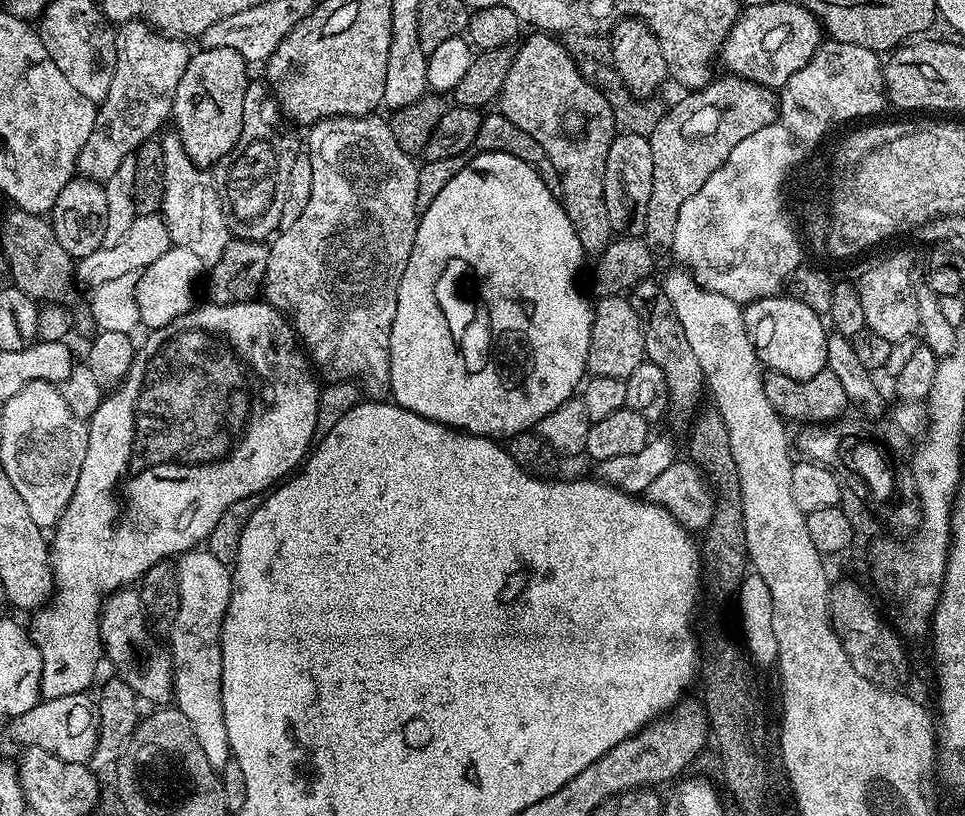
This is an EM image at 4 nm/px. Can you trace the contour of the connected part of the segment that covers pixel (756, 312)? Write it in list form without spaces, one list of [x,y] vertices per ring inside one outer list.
[[[781,294],[758,298],[754,302],[743,305],[743,310],[746,334],[754,346],[756,357],[760,359],[760,363],[765,369],[790,374],[790,378],[805,380],[806,378],[814,378],[814,374],[818,374],[823,368],[828,367],[827,340],[830,333],[829,329],[818,313],[810,310],[810,306],[806,306],[806,302],[798,302],[795,296],[791,294]]]

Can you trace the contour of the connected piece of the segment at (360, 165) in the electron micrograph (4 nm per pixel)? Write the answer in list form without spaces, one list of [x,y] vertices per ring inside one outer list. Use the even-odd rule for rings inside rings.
[[[380,114],[331,116],[311,125],[307,132],[308,147],[306,147],[306,153],[310,158],[310,165],[313,166],[310,202],[307,203],[306,210],[299,215],[298,222],[294,223],[294,226],[291,226],[290,229],[281,231],[271,241],[270,262],[266,262],[266,278],[264,279],[262,296],[267,303],[278,309],[289,310],[288,308],[292,308],[290,323],[296,329],[297,337],[302,341],[309,361],[321,373],[324,371],[328,375],[327,379],[329,381],[335,382],[355,378],[369,397],[384,398],[390,392],[390,354],[388,353],[390,330],[394,322],[394,314],[398,310],[398,290],[402,282],[402,274],[406,274],[406,262],[410,262],[410,250],[414,246],[414,238],[416,237],[418,223],[416,199],[418,198],[418,174],[420,169],[417,161],[412,161],[415,159],[409,153],[404,152],[402,146],[398,146],[398,142],[394,142],[391,123],[385,117],[383,120]]]

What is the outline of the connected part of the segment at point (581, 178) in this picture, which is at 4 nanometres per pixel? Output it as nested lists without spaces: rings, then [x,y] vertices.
[[[537,31],[526,40],[515,49],[510,74],[506,74],[506,82],[502,82],[498,97],[500,112],[509,120],[512,128],[526,130],[526,134],[530,134],[530,138],[534,138],[534,142],[546,150],[546,158],[554,162],[554,170],[558,170],[562,182],[562,190],[558,195],[570,218],[570,226],[574,226],[574,234],[578,234],[578,242],[582,242],[585,254],[595,258],[614,239],[610,214],[606,214],[604,193],[606,154],[610,154],[610,142],[617,131],[614,109],[605,93],[599,92],[593,84],[586,82],[586,78],[580,76],[578,66],[574,66],[574,58],[570,58],[563,39]]]

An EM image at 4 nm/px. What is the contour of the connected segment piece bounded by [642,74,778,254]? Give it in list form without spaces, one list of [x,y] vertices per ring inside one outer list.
[[[726,74],[724,76],[724,78],[717,77],[709,81],[704,88],[693,89],[685,93],[684,97],[673,106],[671,104],[670,107],[667,107],[649,136],[654,173],[642,238],[655,253],[671,251],[678,212],[681,210],[682,203],[702,188],[706,179],[710,178],[710,174],[730,156],[731,150],[734,150],[739,142],[750,137],[755,131],[764,129],[777,121],[775,98],[777,95],[773,91],[734,75]]]

